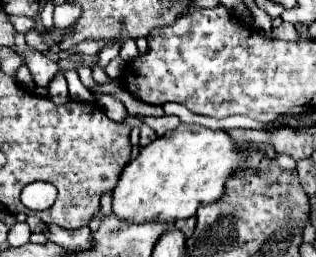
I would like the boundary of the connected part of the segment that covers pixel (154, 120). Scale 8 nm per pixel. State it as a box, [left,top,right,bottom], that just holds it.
[139,115,179,137]

